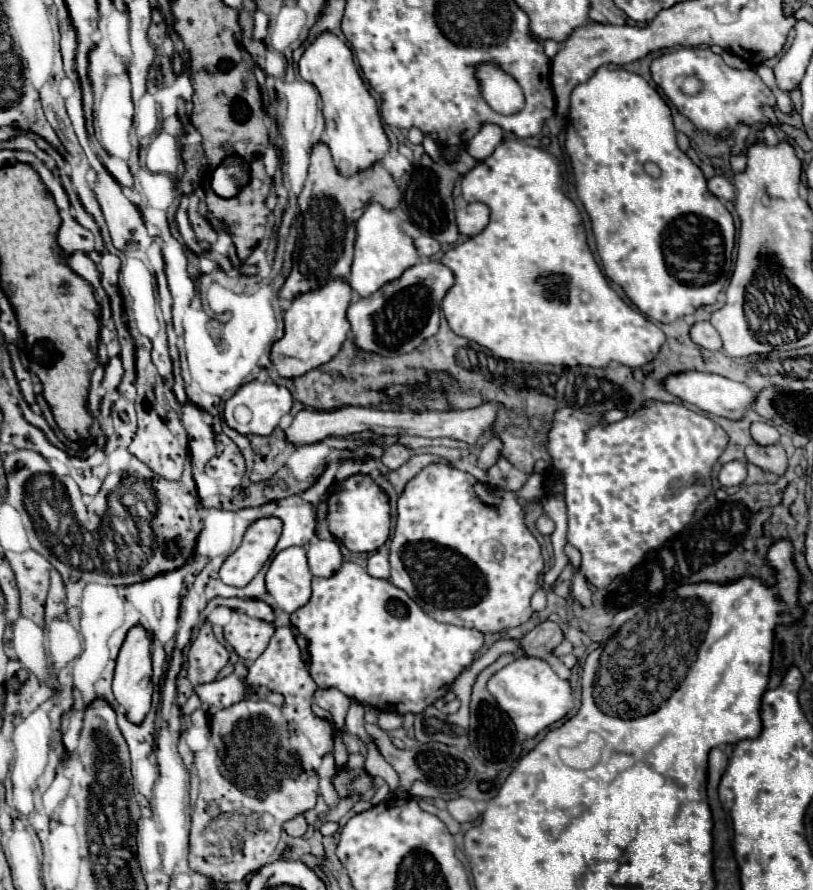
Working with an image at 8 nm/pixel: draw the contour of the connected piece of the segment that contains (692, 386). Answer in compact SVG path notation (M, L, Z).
M687 371L687 373L671 373L671 377L667 377L667 381L663 381L665 389L679 397L685 403L695 405L701 411L719 415L719 417L727 417L727 419L741 419L745 409L753 403L755 393L737 381L731 381L723 375L715 375L715 373L699 373L699 371Z

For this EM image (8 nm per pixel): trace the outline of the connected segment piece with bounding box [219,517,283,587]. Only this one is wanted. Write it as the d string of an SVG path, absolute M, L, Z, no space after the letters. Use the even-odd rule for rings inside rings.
M263 517L251 523L235 553L227 557L219 575L225 585L245 587L265 565L273 553L283 531L283 523L277 517Z

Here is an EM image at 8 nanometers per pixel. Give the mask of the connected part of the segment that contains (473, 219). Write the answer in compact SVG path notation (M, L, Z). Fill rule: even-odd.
M469 203L457 211L457 227L463 235L479 235L489 223L489 209L485 203Z

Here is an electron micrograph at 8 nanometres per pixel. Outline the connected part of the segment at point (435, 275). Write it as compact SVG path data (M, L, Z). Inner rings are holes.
M421 261L413 265L401 279L395 279L371 297L349 305L347 321L355 345L367 353L379 353L383 357L397 357L415 351L425 339L439 331L439 305L451 285L453 273L439 261Z

